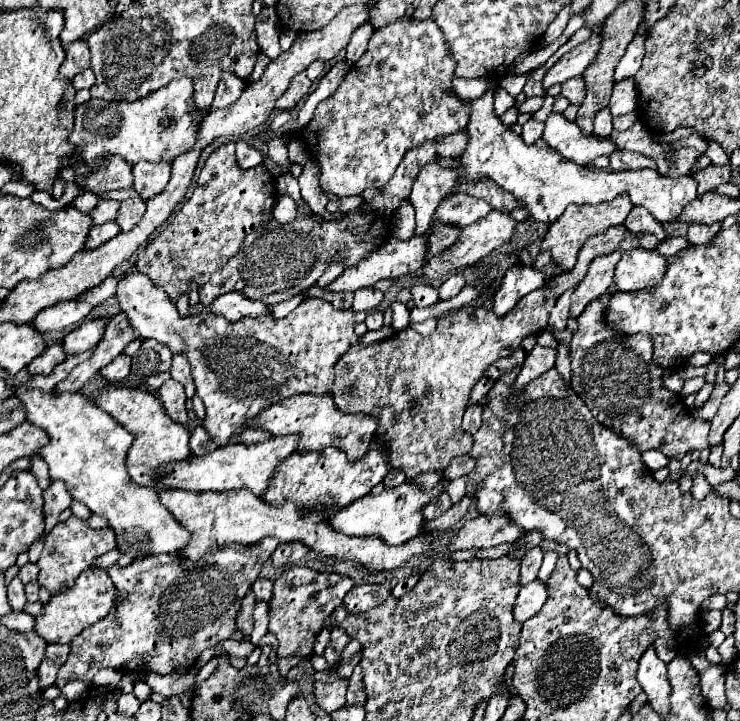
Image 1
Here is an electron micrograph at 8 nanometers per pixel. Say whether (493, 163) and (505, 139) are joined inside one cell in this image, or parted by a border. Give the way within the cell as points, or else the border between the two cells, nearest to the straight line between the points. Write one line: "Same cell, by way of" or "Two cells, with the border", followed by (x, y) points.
Same cell, by way of (512, 156)

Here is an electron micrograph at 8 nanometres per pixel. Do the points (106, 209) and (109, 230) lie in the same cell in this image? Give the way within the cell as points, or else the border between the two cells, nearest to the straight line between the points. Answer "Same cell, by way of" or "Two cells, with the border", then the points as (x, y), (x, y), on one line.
Two cells, with the border (93, 225), (101, 225), (105, 222), (116, 221)

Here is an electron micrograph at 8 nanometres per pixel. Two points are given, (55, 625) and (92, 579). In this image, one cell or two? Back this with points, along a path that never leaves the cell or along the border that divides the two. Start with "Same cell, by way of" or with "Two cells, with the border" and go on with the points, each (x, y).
Same cell, by way of (59, 610), (88, 594)

